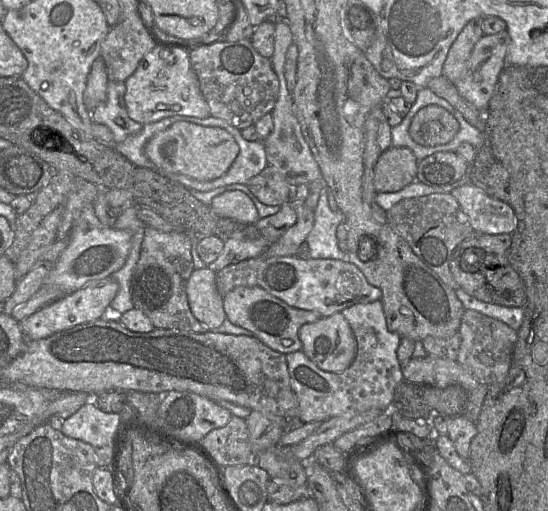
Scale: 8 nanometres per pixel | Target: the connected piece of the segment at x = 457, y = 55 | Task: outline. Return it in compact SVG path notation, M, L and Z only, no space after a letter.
M481 20L468 22L452 43L442 68L442 76L451 83L458 81L467 68L467 62L475 44L485 35Z

